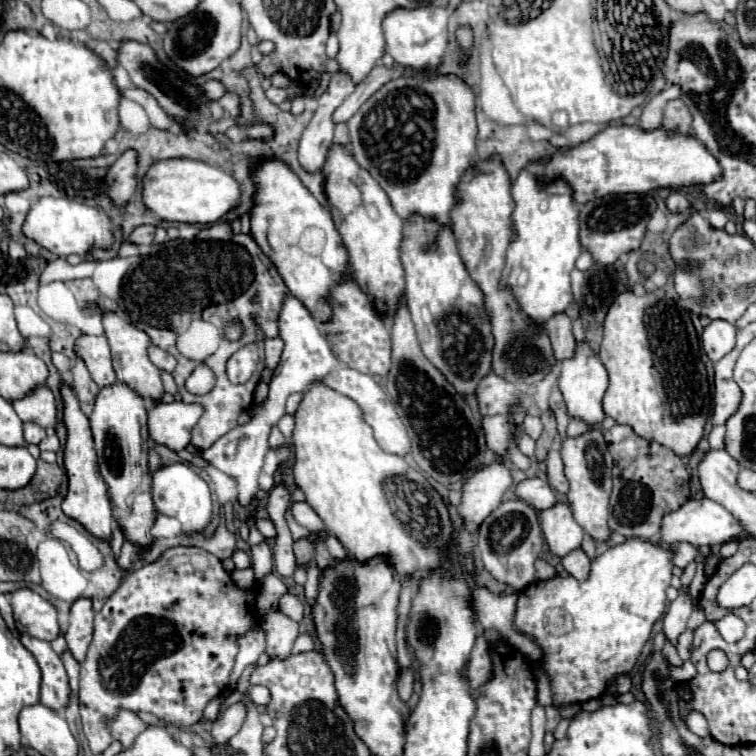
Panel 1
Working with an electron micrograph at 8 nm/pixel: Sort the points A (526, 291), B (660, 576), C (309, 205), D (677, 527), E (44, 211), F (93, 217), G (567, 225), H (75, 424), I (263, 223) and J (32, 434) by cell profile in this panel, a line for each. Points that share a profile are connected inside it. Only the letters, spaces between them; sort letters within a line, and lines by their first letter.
A G
B
C I
D
E F
H
J

